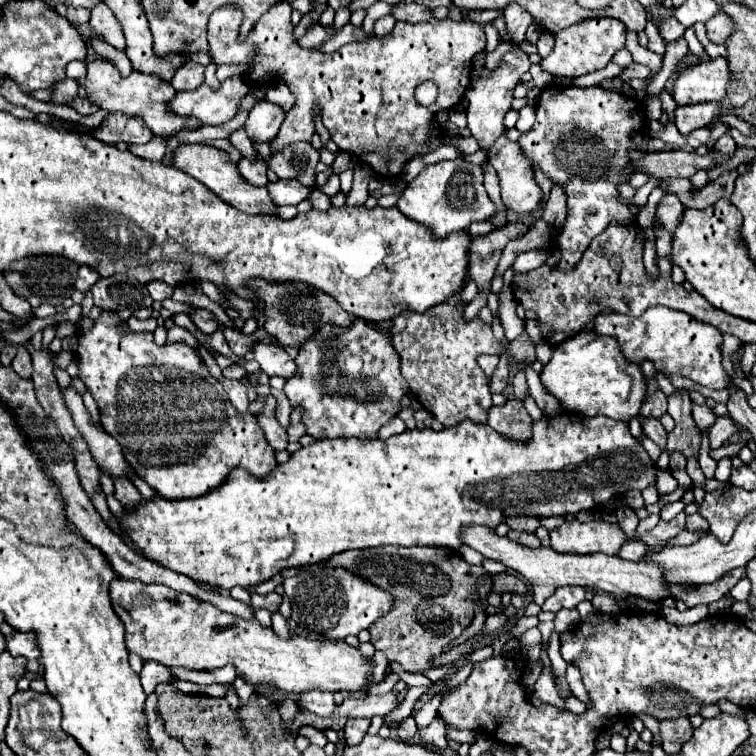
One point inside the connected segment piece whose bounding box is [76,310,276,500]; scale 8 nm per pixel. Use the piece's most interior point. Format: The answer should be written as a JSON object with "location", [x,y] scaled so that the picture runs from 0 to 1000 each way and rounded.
{"location":[234,566]}

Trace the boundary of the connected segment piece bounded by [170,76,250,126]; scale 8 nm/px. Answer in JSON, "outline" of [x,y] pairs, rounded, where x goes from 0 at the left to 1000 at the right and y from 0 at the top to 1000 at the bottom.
{"outline":[[[307,101],[299,103],[288,119],[267,111],[251,122],[235,122],[225,143],[238,153],[257,153],[267,164],[288,167],[315,151],[317,135],[328,122],[328,108],[320,101]]]}

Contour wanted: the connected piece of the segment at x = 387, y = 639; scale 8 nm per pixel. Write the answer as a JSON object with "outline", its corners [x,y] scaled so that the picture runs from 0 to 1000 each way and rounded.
{"outline":[[[503,722],[503,725],[487,725],[487,728],[460,728],[452,733],[444,733],[442,738],[434,741],[442,751],[458,751],[466,759],[474,759],[492,772],[513,780],[521,791],[524,799],[519,810],[513,810],[508,817],[497,820],[489,828],[489,841],[492,852],[497,860],[508,862],[513,876],[526,876],[534,881],[540,889],[558,889],[561,884],[569,881],[569,868],[585,865],[585,857],[606,844],[616,828],[622,828],[627,817],[627,794],[635,794],[630,786],[630,767],[640,762],[638,749],[624,749],[619,746],[606,728],[593,728],[593,725],[571,725],[571,722]]]}

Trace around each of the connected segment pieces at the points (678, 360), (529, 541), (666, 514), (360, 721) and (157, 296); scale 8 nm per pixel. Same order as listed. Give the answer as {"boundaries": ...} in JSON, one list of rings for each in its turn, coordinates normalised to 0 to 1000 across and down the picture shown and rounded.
{"boundaries":[[[[868,405],[854,410],[847,421],[833,421],[825,415],[796,415],[791,418],[786,437],[791,442],[807,442],[820,452],[825,471],[849,481],[849,476],[862,476],[870,492],[892,492],[918,503],[926,511],[955,516],[966,511],[966,500],[955,484],[955,442],[931,426],[918,423],[910,415]]],[[[675,701],[675,704],[672,704],[672,712],[677,712],[677,714],[688,717],[688,720],[693,720],[693,722],[701,722],[701,725],[712,725],[712,722],[714,722],[712,709],[709,709],[709,706],[704,706],[704,704],[685,704],[685,701]]],[[[884,664],[881,669],[876,669],[873,675],[873,685],[876,688],[889,688],[897,677],[905,675],[905,664]]],[[[463,950],[455,960],[458,984],[474,984],[489,960],[489,950]]],[[[206,370],[206,373],[198,373],[196,376],[196,386],[198,386],[198,392],[201,392],[201,397],[222,397],[222,394],[228,394],[228,386],[230,386],[230,381],[228,378],[222,378],[220,373],[212,373],[212,370]]]]}

